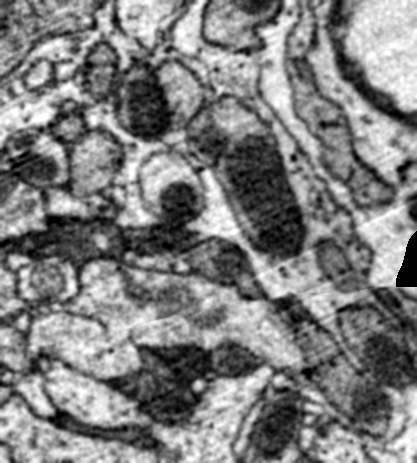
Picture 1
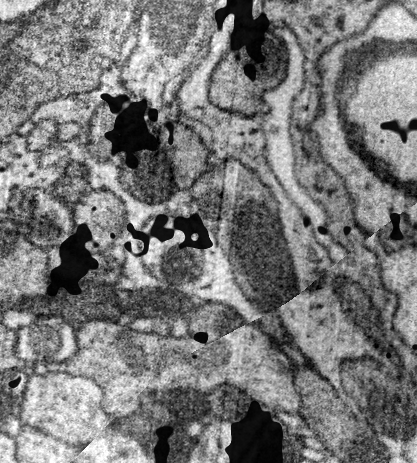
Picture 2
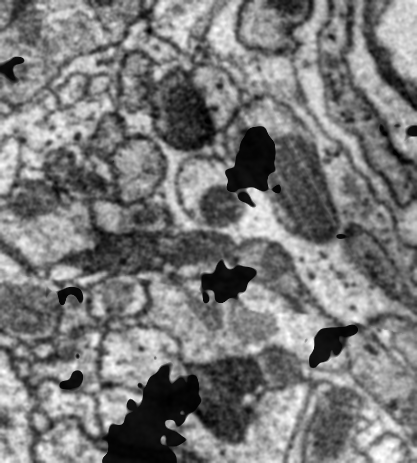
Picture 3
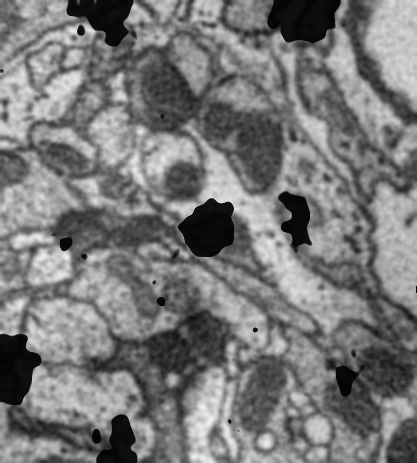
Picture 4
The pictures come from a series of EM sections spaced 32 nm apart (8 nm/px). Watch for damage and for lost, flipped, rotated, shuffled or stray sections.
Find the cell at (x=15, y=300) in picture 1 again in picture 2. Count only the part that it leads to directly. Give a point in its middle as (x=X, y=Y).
(x=3, y=358)

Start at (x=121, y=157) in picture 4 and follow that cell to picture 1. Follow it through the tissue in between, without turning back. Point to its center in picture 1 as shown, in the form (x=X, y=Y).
(x=94, y=159)

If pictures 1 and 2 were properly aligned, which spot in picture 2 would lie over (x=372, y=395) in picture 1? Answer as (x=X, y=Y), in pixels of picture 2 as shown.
(x=368, y=443)

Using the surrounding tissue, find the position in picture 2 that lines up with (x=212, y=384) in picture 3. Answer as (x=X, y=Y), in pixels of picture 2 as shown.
(x=160, y=411)

